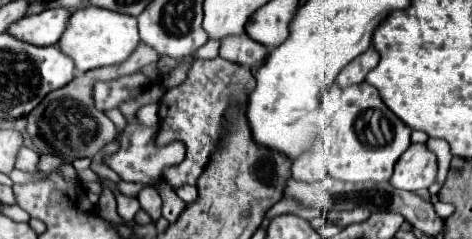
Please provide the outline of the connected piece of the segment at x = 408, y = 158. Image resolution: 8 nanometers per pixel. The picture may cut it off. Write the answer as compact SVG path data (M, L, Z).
M410 144L410 148L398 158L390 184L400 190L418 192L436 180L436 170L436 154L430 152L426 144Z

